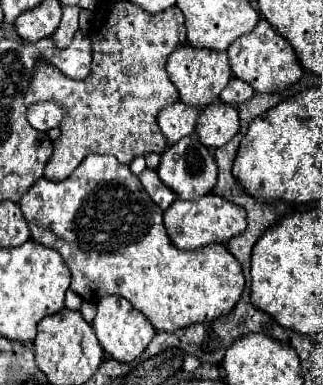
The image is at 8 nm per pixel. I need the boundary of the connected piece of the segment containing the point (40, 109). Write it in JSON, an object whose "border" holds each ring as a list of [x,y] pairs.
{"border":[[[37,102],[33,106],[29,106],[27,110],[27,120],[29,124],[39,130],[39,132],[47,132],[51,128],[57,128],[63,120],[63,110],[61,106],[55,106],[53,102]]]}

